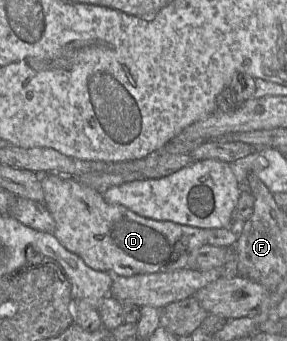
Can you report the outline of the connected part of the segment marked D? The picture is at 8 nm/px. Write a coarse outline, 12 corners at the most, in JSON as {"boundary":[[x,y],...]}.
{"boundary":[[46,173],[52,234],[94,270],[187,267],[208,229],[140,216]]}

